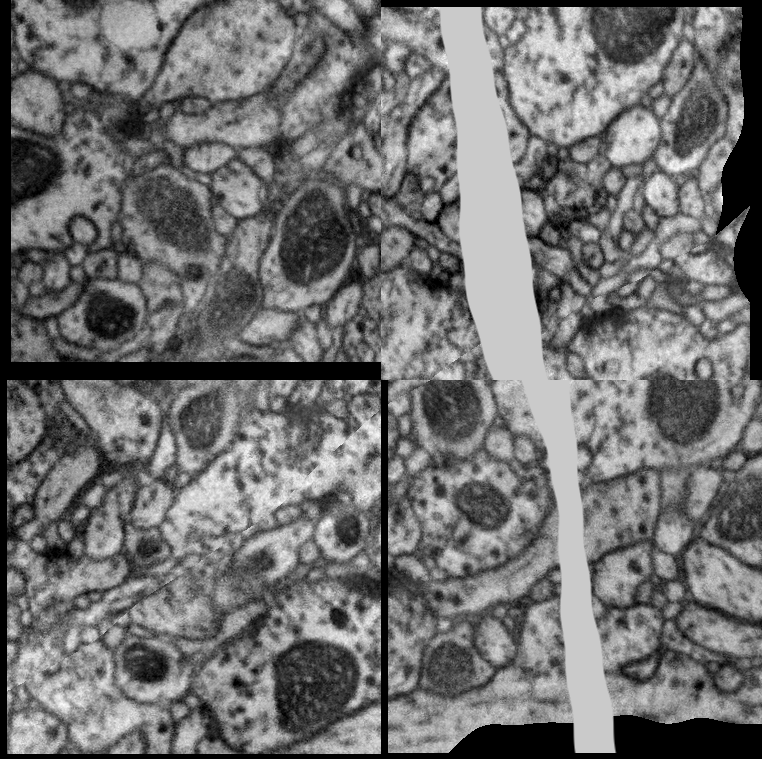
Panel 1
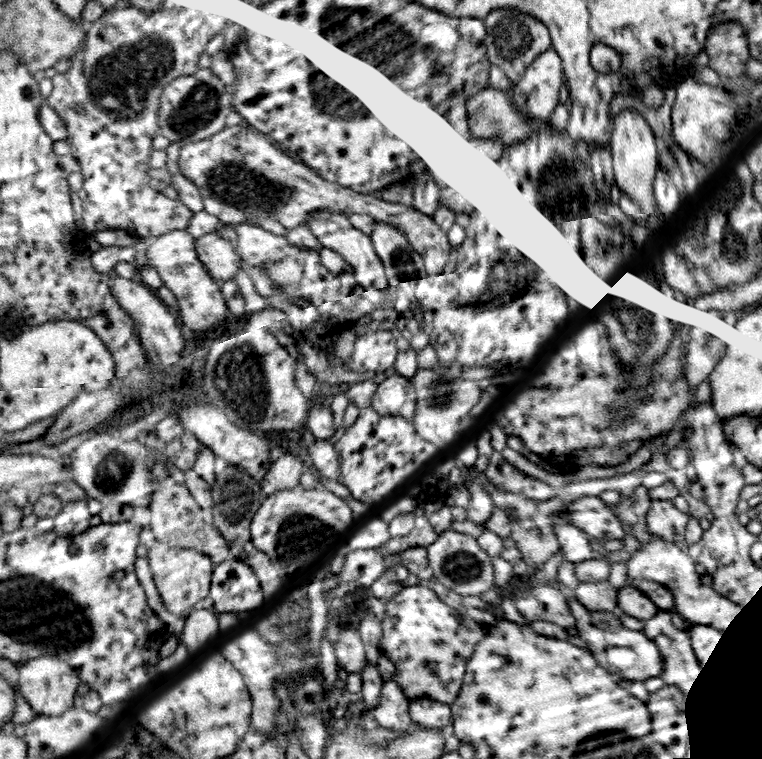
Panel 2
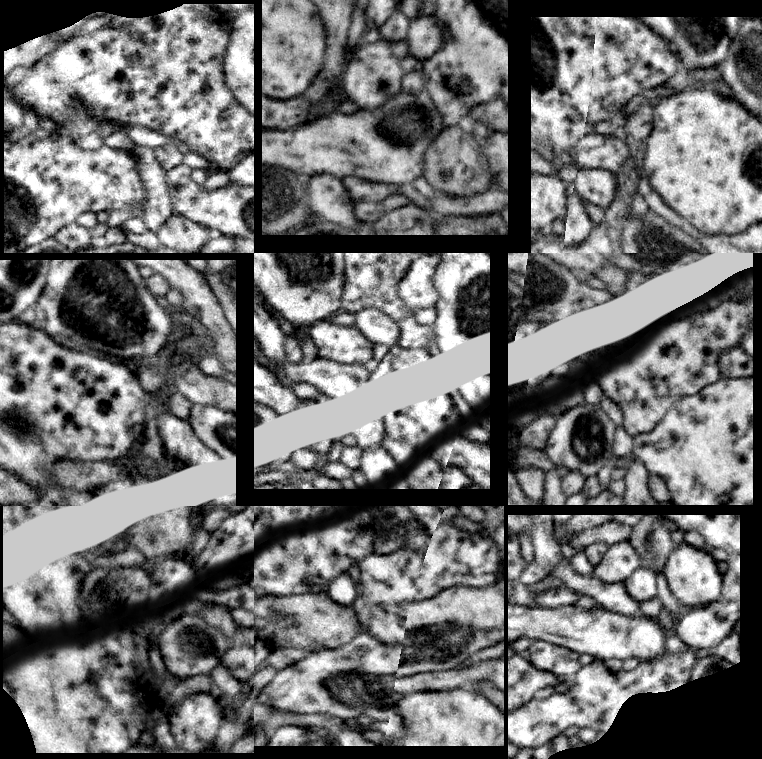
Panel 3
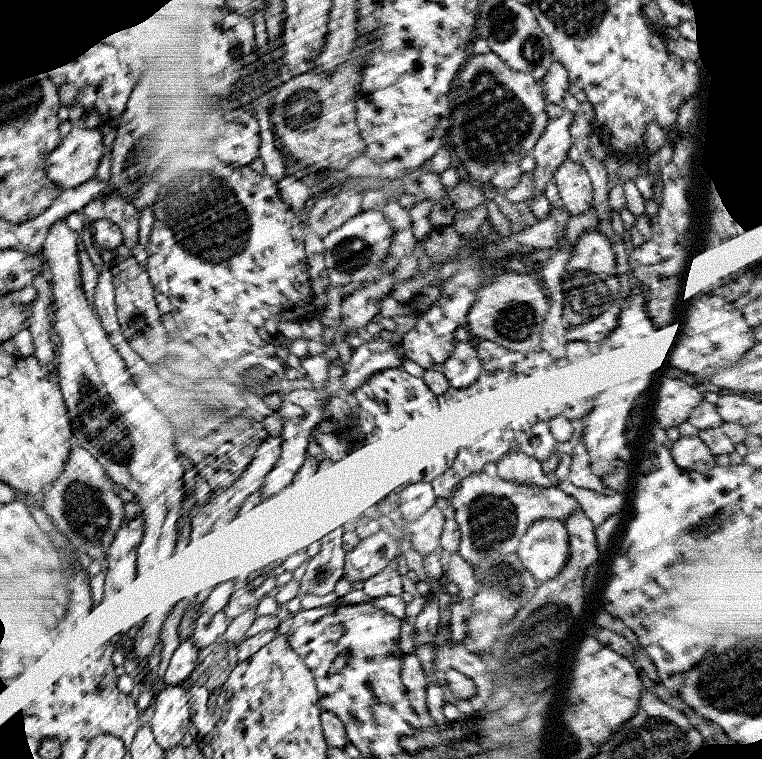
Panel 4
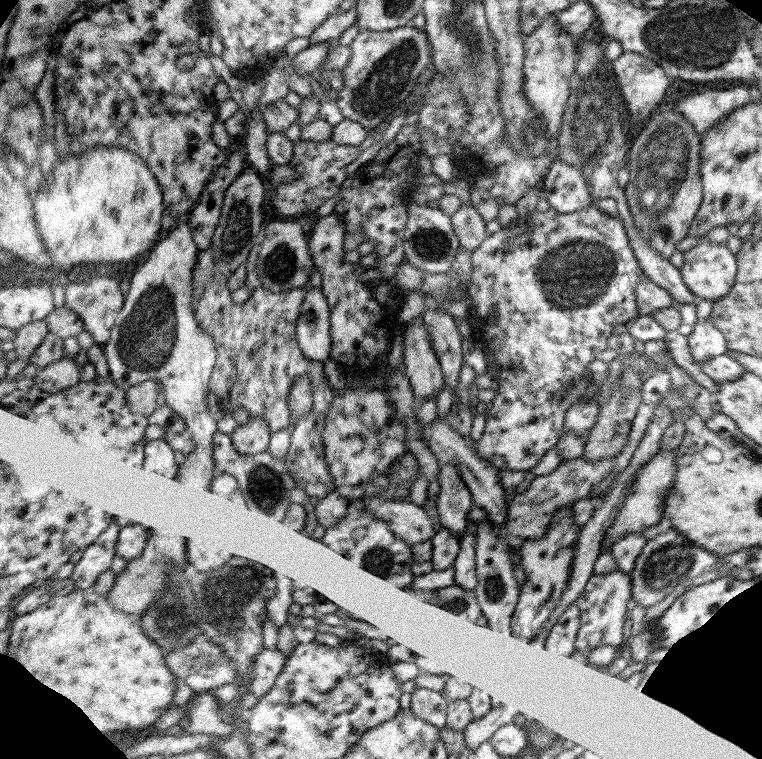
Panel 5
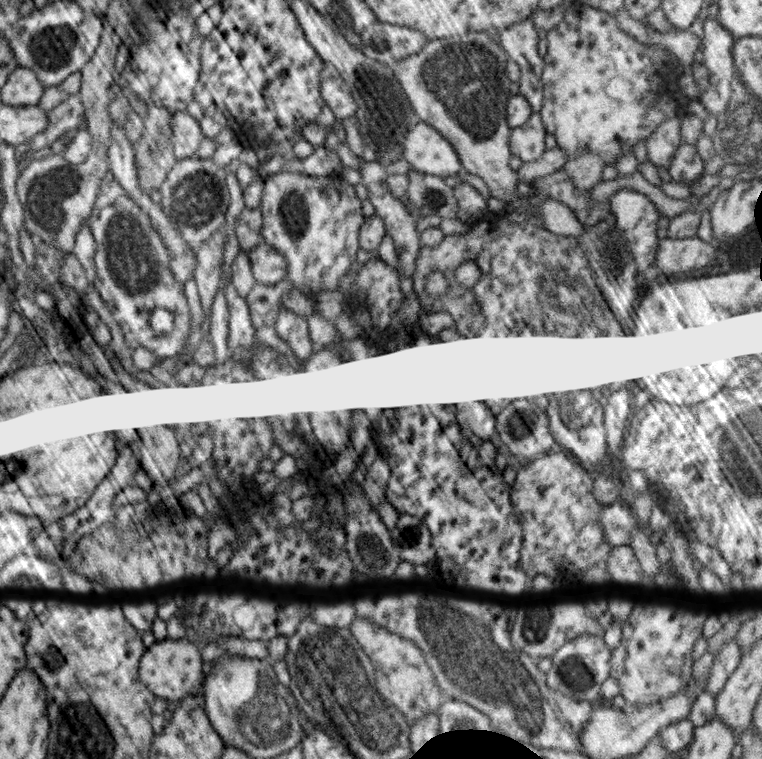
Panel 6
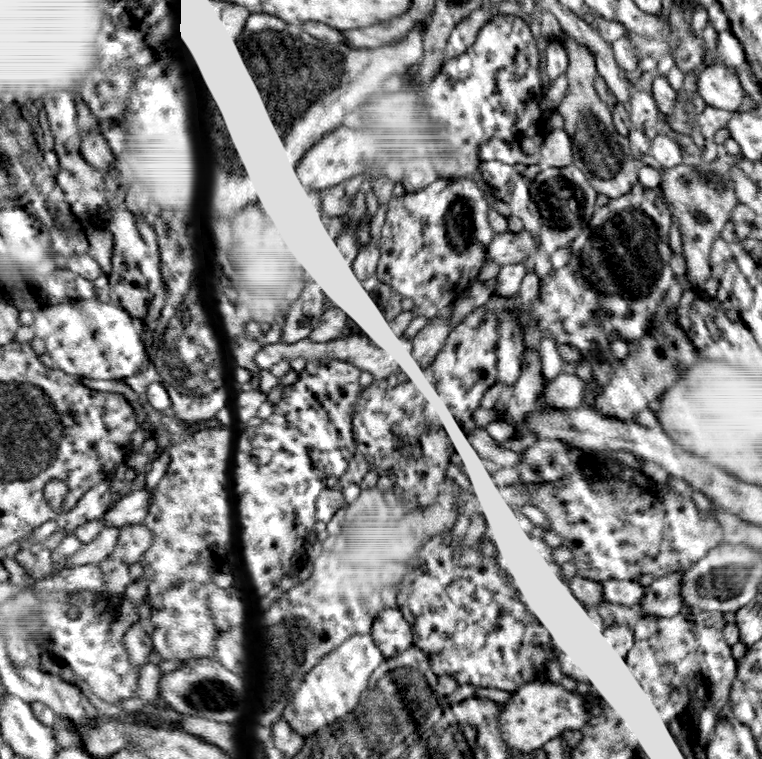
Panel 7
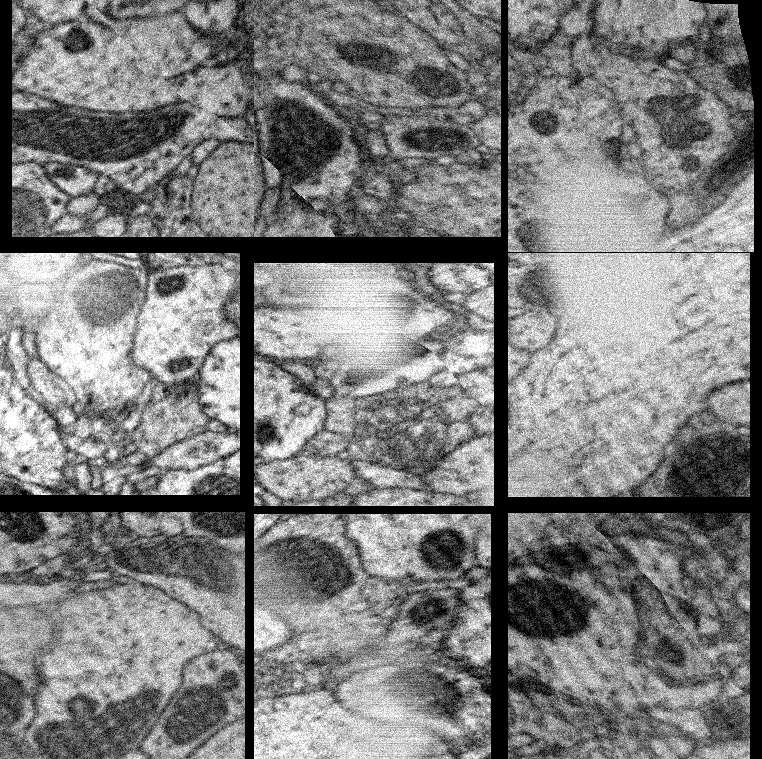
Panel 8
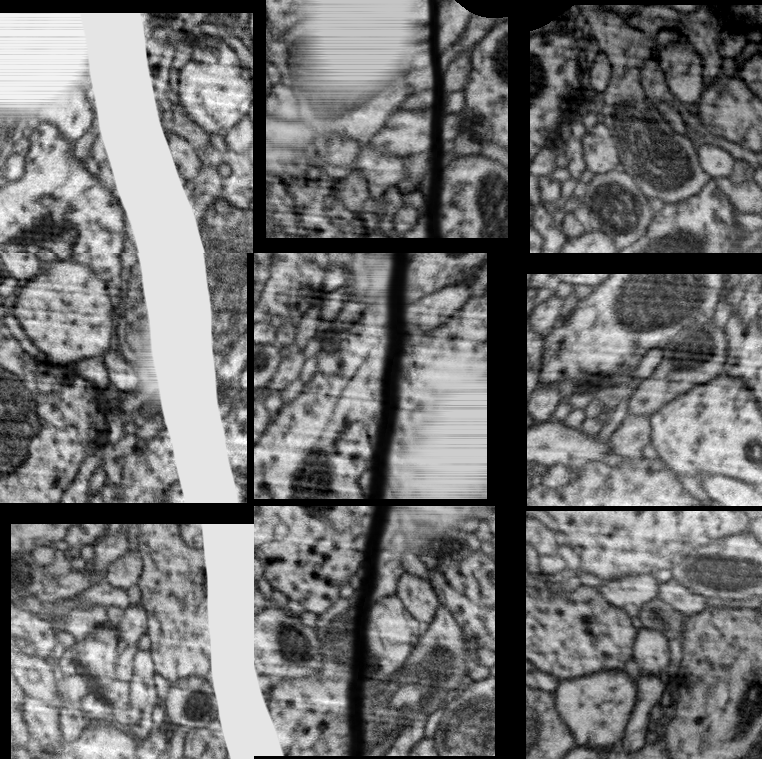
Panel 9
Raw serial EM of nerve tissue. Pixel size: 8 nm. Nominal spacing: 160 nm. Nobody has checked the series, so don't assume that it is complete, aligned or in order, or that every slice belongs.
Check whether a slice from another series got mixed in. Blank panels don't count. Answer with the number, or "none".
8

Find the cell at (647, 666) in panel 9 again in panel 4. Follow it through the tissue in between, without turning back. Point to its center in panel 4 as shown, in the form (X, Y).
(111, 418)

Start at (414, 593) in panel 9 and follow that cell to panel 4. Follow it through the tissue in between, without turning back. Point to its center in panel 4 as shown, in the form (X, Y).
(233, 135)

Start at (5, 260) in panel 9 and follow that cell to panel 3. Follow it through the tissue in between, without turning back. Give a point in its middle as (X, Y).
(373, 76)

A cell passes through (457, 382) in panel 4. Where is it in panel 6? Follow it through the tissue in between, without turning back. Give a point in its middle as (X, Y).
(472, 414)

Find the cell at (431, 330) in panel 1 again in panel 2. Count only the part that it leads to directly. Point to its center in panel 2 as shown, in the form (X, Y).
(387, 465)

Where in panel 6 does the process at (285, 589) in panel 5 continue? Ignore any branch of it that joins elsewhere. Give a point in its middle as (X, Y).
(398, 221)

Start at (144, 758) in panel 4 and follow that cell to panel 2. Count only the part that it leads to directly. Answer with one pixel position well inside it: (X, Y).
(708, 641)

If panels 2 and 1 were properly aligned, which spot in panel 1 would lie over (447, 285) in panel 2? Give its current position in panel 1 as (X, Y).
(437, 508)

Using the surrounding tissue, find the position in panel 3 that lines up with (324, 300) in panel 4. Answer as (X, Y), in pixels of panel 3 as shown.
(312, 479)

